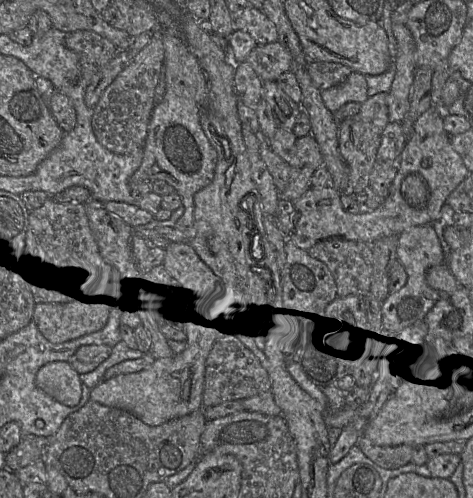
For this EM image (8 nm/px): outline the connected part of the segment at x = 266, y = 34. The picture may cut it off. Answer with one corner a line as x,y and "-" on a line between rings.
257,7
246,8
233,13
235,30
242,30
252,36
257,45
278,41
278,32
272,21

